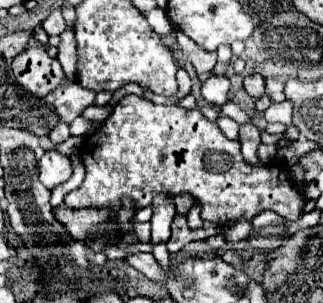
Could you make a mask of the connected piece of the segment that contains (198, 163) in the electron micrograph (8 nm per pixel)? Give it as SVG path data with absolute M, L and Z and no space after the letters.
M139 95L123 97L111 115L103 121L101 129L87 137L83 143L81 159L87 169L85 181L81 187L65 195L65 205L69 209L109 209L117 213L121 209L121 201L129 197L135 209L151 205L155 195L181 195L189 193L201 205L201 219L217 225L229 225L233 221L249 221L257 213L271 209L285 217L287 221L297 221L301 217L301 209L305 205L303 193L297 191L289 169L285 165L271 165L271 167L251 167L241 157L239 141L231 141L223 135L217 123L211 123L199 109L187 111L179 105L155 105L149 99Z

